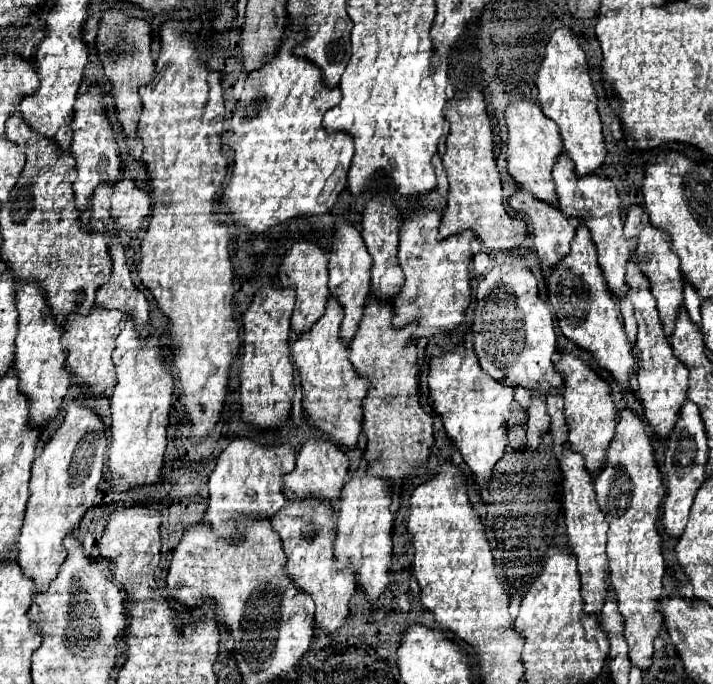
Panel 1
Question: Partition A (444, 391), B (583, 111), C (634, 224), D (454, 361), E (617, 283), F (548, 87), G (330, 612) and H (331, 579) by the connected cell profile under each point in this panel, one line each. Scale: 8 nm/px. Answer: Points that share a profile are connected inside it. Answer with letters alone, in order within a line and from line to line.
A D
B F
C
E
G H

